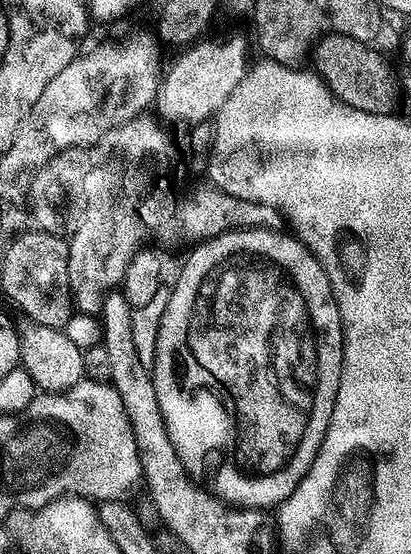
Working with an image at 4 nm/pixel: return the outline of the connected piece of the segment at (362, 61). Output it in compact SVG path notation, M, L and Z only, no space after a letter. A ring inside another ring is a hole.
M325 33L315 41L309 53L315 76L327 85L327 90L339 101L344 101L349 107L357 107L357 111L390 114L395 105L395 79L391 69L379 58L378 53L366 41L358 41L356 37L348 37L345 33Z

